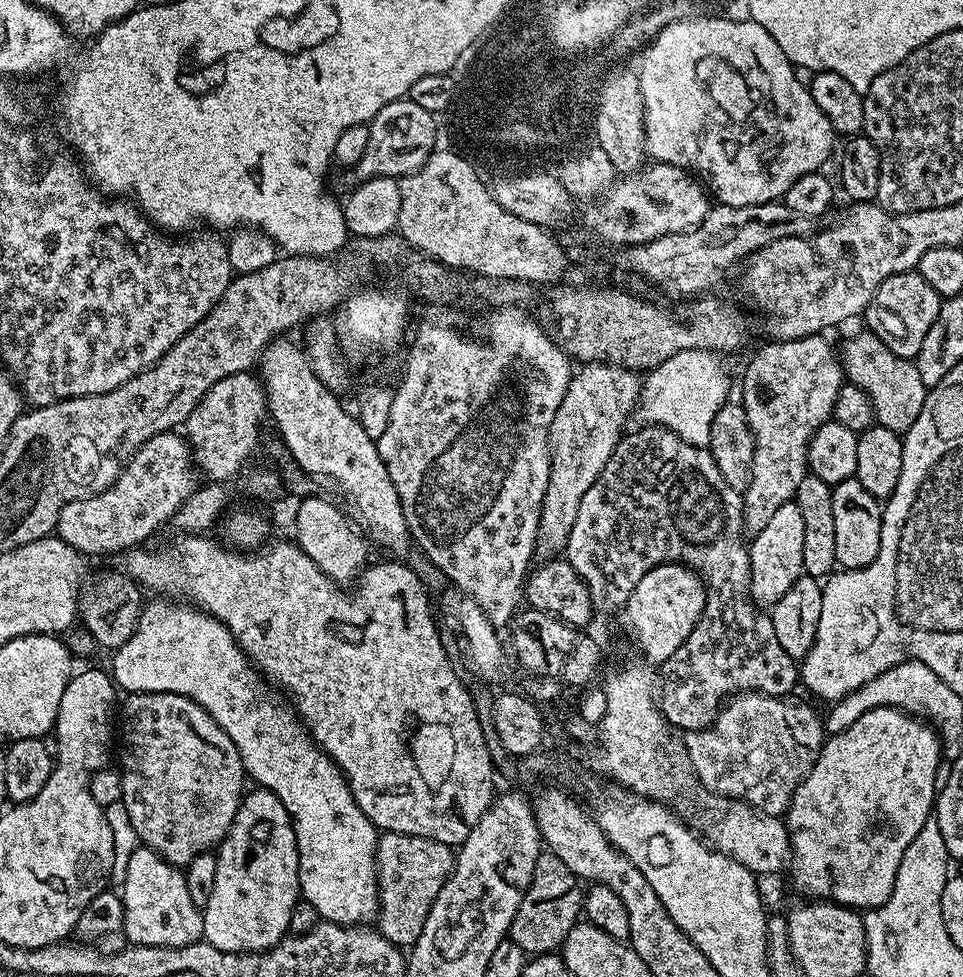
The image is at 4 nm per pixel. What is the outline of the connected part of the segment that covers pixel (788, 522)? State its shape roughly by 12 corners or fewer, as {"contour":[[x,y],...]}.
{"contour":[[778,506],[751,537],[752,598],[776,604],[804,575],[802,514]]}

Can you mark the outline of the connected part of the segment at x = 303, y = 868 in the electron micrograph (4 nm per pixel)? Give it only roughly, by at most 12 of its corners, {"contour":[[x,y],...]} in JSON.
{"contour":[[143,605],[110,675],[190,698],[284,803],[300,895],[377,919],[378,829],[222,621]]}

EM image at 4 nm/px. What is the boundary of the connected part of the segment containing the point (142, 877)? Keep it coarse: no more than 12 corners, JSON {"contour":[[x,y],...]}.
{"contour":[[139,846],[124,868],[128,944],[204,940],[184,872]]}

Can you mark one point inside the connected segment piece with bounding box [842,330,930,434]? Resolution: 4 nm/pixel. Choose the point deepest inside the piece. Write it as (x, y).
(896, 390)

